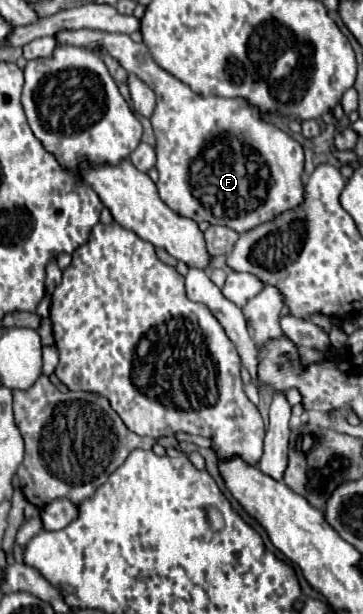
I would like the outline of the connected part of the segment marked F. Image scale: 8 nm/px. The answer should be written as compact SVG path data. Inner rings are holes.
M59 30L55 34L57 44L79 46L99 54L113 56L127 72L133 72L141 82L145 82L157 96L157 108L151 118L153 132L157 138L157 170L159 170L159 196L161 200L171 206L181 216L193 218L195 222L209 222L233 228L235 232L243 234L253 230L255 226L277 218L279 214L293 210L303 202L305 186L301 180L303 174L303 148L291 136L261 120L261 116L253 114L253 108L243 98L217 98L207 96L201 98L187 84L177 80L173 74L157 66L141 42L133 42L127 34L109 34L99 30Z

